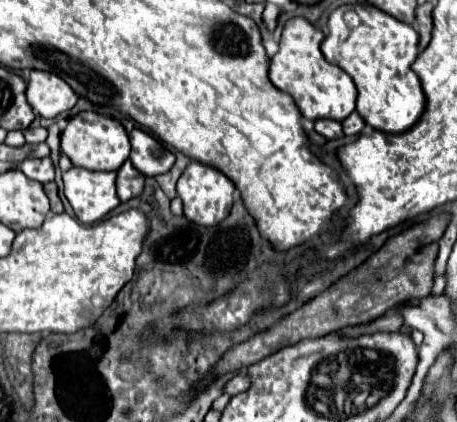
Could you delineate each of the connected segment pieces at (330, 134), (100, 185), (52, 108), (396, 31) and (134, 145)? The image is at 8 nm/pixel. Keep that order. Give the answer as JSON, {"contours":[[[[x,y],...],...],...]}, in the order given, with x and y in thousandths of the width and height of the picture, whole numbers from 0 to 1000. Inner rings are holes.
{"contours":[[[[720,280],[689,284],[689,313],[698,313],[702,322],[711,322],[716,332],[729,332],[729,327],[751,327],[746,289],[737,289],[737,284],[720,284]]],[[[168,393],[138,408],[142,469],[182,531],[204,531],[260,488],[252,417],[252,408],[199,408]]],[[[68,166],[55,227],[72,265],[90,280],[120,280],[133,265],[155,261],[168,242],[168,223],[142,190],[94,166]]],[[[807,5],[742,14],[720,38],[720,85],[702,104],[707,133],[720,152],[755,166],[781,213],[781,265],[799,294],[847,318],[891,313],[917,289],[930,261],[930,218],[917,180],[899,166],[917,118],[912,76],[904,62],[856,43]]],[[[295,303],[282,318],[282,332],[287,332],[282,379],[313,417],[348,417],[370,408],[370,398],[383,384],[383,370],[348,332],[339,332],[335,322],[304,303]]]]}

